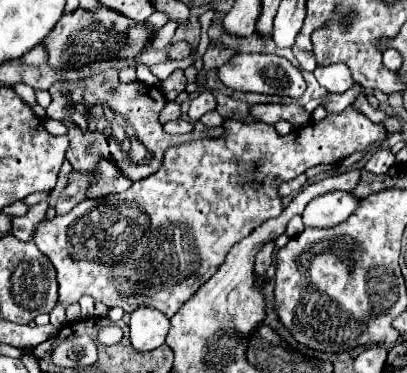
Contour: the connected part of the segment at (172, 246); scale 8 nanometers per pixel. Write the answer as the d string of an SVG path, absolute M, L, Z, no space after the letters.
M351 106L341 114L329 114L319 122L295 128L287 136L279 136L273 126L261 122L227 120L223 128L225 132L219 138L193 140L167 148L161 168L155 174L133 182L127 192L85 200L67 216L55 216L51 222L41 222L37 226L37 238L33 238L33 242L53 262L59 282L61 304L49 314L53 324L61 328L65 324L65 308L85 294L109 308L119 306L125 312L133 312L141 306L153 306L167 318L173 318L177 310L217 272L233 244L249 236L265 220L283 212L279 196L281 182L297 178L311 166L341 162L385 136L381 124L373 124Z

